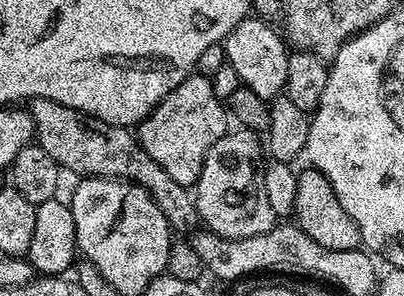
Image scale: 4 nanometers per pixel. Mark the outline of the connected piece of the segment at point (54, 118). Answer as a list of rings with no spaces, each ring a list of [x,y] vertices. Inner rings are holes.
[[[49,98],[30,100],[27,110],[33,119],[36,146],[42,147],[50,157],[55,157],[57,164],[66,172],[91,179],[124,179],[126,183],[137,183],[159,205],[174,232],[192,232],[198,226],[197,204],[190,188],[179,185],[179,181],[159,169],[159,165],[147,157],[130,128],[104,123]]]

